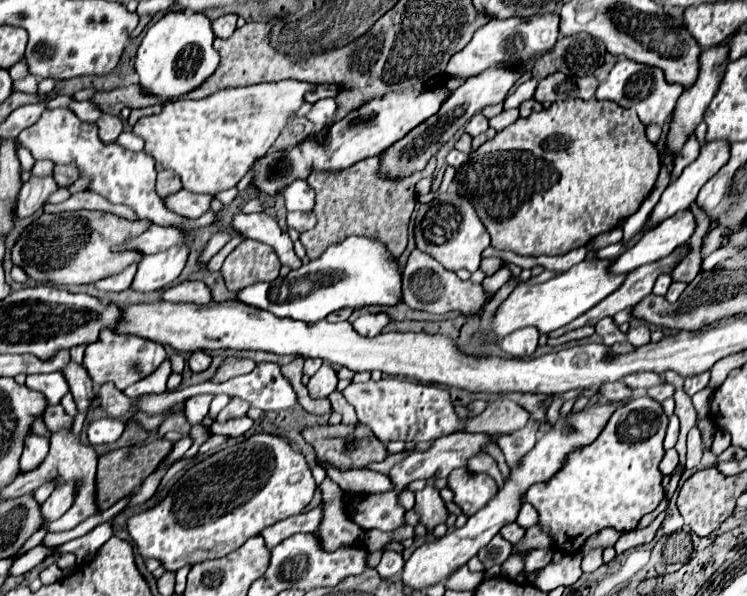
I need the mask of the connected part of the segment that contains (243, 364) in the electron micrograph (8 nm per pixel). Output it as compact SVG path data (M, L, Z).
M229 356L223 360L223 364L217 368L215 376L213 376L213 382L223 382L223 380L229 380L233 376L239 376L239 374L247 374L255 368L255 362L251 358L235 358L235 356Z

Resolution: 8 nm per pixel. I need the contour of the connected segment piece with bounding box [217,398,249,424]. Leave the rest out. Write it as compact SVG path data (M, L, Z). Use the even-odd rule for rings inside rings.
M235 398L235 402L229 402L229 404L219 412L217 420L219 420L219 424L225 424L227 420L233 420L233 418L241 418L241 416L245 416L247 410L249 410L249 404L243 402L243 400L237 400L237 398Z

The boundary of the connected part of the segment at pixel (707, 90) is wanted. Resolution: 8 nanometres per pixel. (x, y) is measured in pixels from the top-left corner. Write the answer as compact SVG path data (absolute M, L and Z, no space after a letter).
M725 40L723 44L719 46L711 46L707 50L703 50L699 54L699 76L695 80L695 84L691 84L691 90L683 90L683 94L679 96L679 102L675 104L675 110L673 110L673 118L671 118L671 124L669 124L669 130L667 130L667 140L665 140L665 150L659 152L659 160L661 160L661 166L667 168L669 176L673 172L673 162L677 158L677 154L681 152L681 148L685 146L685 142L689 140L689 136L695 134L695 128L699 126L699 122L703 120L703 112L707 110L707 104L713 100L717 88L719 88L719 80L723 80L723 72L725 72L725 66L729 62L729 40Z

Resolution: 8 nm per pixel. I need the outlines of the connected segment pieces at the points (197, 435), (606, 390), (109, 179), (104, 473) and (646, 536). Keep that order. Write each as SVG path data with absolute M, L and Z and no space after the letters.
M197 424L197 426L191 426L191 440L193 440L193 446L189 448L189 452L185 454L185 456L195 456L197 454L197 450L199 450L199 446L207 440L207 438L211 438L213 434L209 432L209 428L207 426L203 426L203 424Z
M623 380L619 382L607 382L599 388L599 396L611 400L611 402L625 402L629 398L633 398L633 390L627 388L627 384L623 384Z
M69 108L45 110L33 126L25 128L19 134L17 140L21 146L25 146L33 154L35 160L51 160L55 164L77 166L81 178L91 178L89 192L101 194L103 198L107 198L113 204L125 204L125 206L133 208L137 218L149 218L161 226L175 224L175 226L181 226L187 230L209 226L215 218L213 210L209 210L205 216L201 216L197 220L187 220L185 216L175 216L175 212L171 212L163 204L163 198L159 198L155 192L157 177L155 160L151 156L147 156L145 152L133 154L133 152L125 152L119 144L105 144L99 138L99 128L95 124L81 122L75 116L75 112L71 112Z
M155 440L147 446L129 446L129 448L119 448L113 452L107 452L99 458L99 468L97 468L97 502L101 510L107 510L121 498L127 498L129 494L135 492L135 488L141 486L141 482L157 468L157 464L169 454L171 450L169 440Z
M657 516L657 520L653 520L651 526L643 528L643 530L635 530L635 532L623 534L623 536L617 540L617 544L615 544L617 554L623 554L625 550L629 550L629 548L633 548L633 546L641 546L641 544L645 544L645 542L651 542L653 536L655 536L655 532L659 530L661 522L663 522L663 516Z

